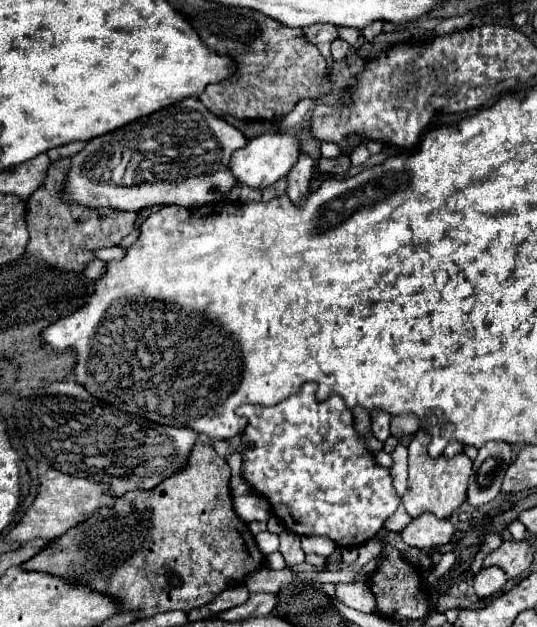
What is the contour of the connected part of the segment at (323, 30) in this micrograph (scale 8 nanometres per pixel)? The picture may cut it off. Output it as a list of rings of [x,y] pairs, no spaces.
[[[315,23],[315,25],[309,25],[309,27],[301,27],[305,37],[317,45],[317,49],[325,55],[325,59],[329,61],[329,65],[333,63],[331,55],[329,55],[329,45],[333,39],[337,39],[337,27],[335,25],[321,25],[321,23]]]

